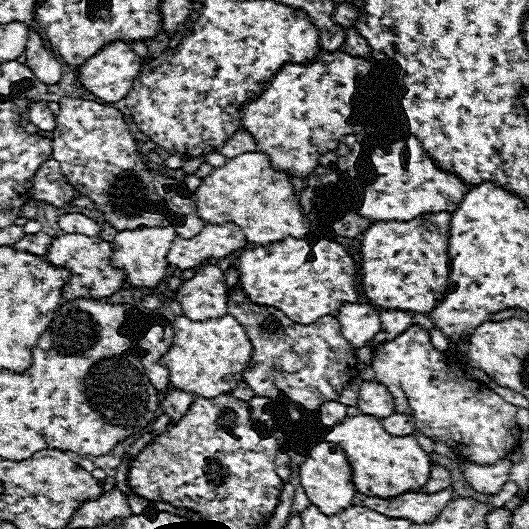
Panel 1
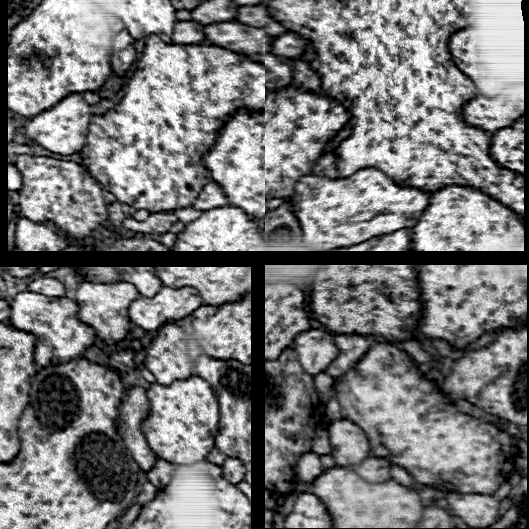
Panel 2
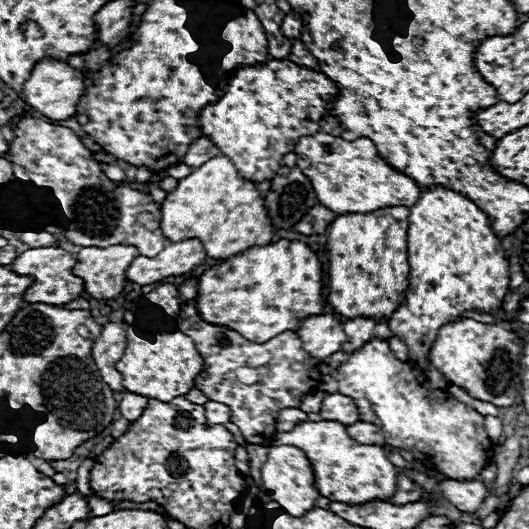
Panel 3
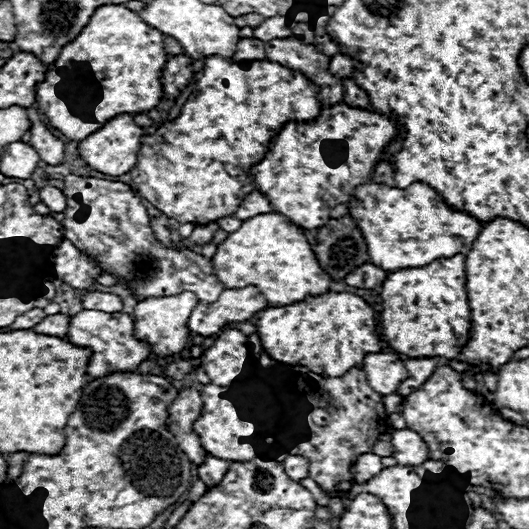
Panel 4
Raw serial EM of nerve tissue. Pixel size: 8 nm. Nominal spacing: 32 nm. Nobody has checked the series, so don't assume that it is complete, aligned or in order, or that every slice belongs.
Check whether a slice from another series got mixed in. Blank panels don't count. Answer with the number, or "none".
none

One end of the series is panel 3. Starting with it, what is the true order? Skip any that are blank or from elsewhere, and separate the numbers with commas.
3, 1, 4, 2

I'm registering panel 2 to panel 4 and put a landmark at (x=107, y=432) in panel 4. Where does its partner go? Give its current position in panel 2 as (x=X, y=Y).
(x=58, y=432)

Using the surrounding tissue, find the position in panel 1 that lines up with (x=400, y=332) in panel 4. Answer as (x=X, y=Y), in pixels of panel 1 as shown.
(x=377, y=283)

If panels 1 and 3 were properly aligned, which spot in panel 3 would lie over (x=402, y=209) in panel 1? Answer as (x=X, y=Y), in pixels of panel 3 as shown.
(x=363, y=202)

